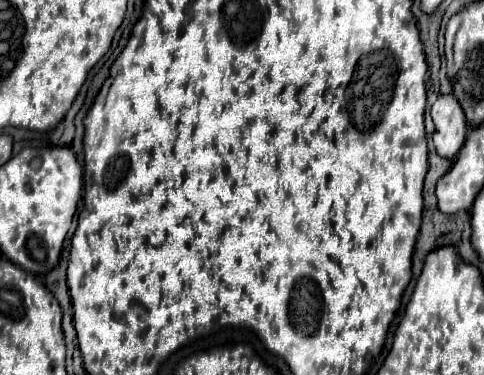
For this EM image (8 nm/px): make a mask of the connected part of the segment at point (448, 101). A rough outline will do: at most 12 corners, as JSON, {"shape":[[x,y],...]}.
{"shape":[[440,95],[430,115],[436,153],[456,157],[468,131],[462,105]]}

